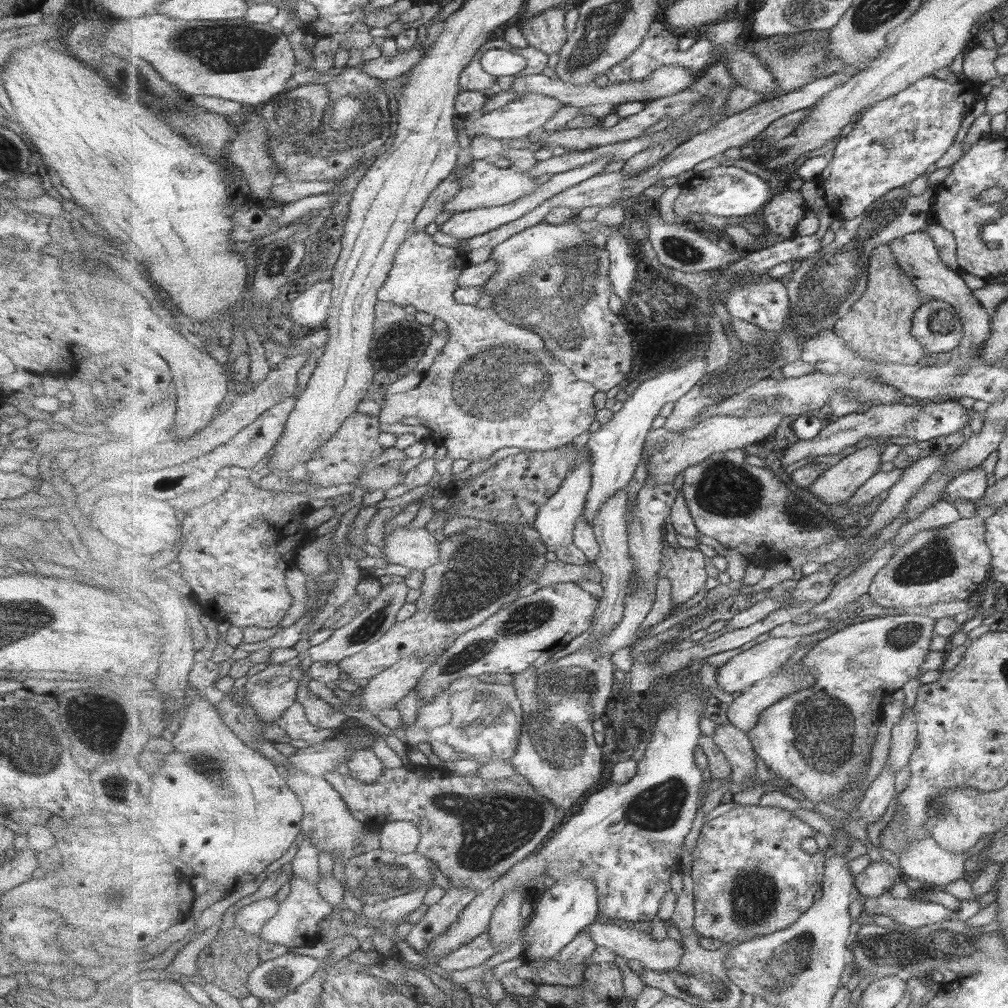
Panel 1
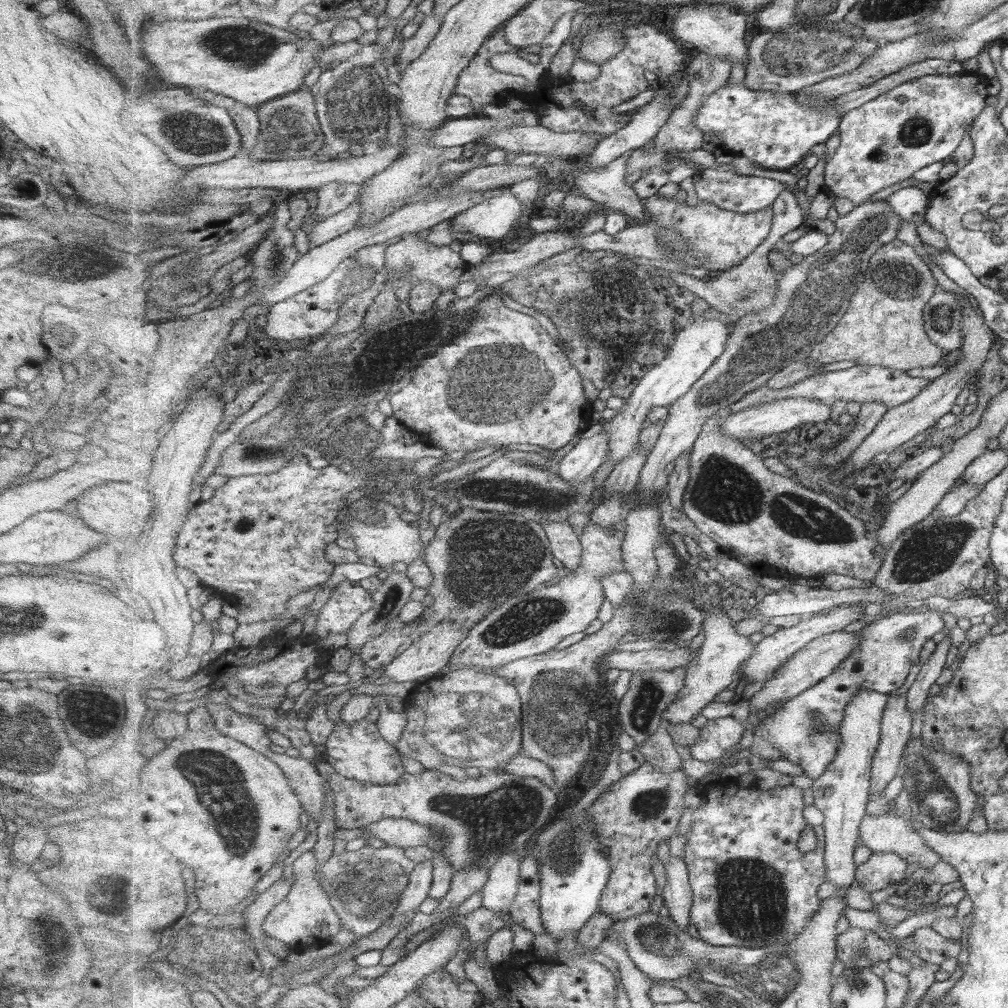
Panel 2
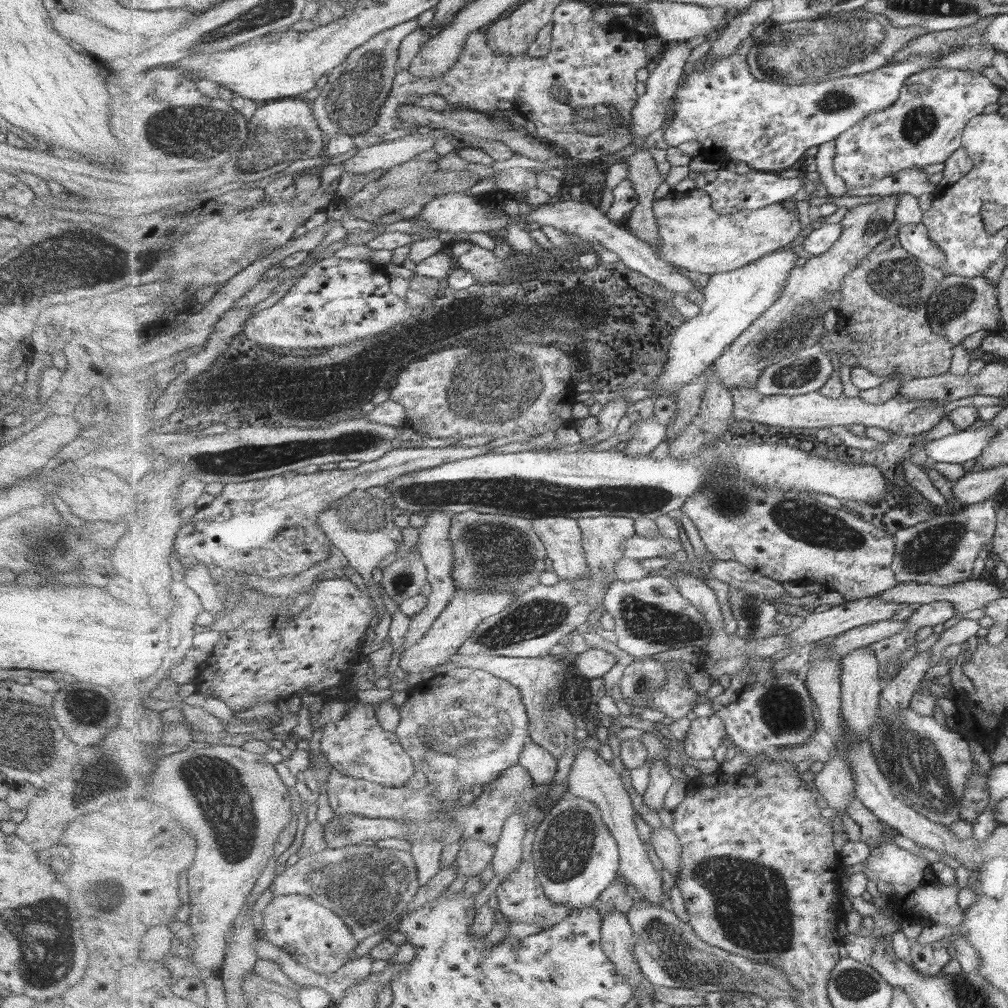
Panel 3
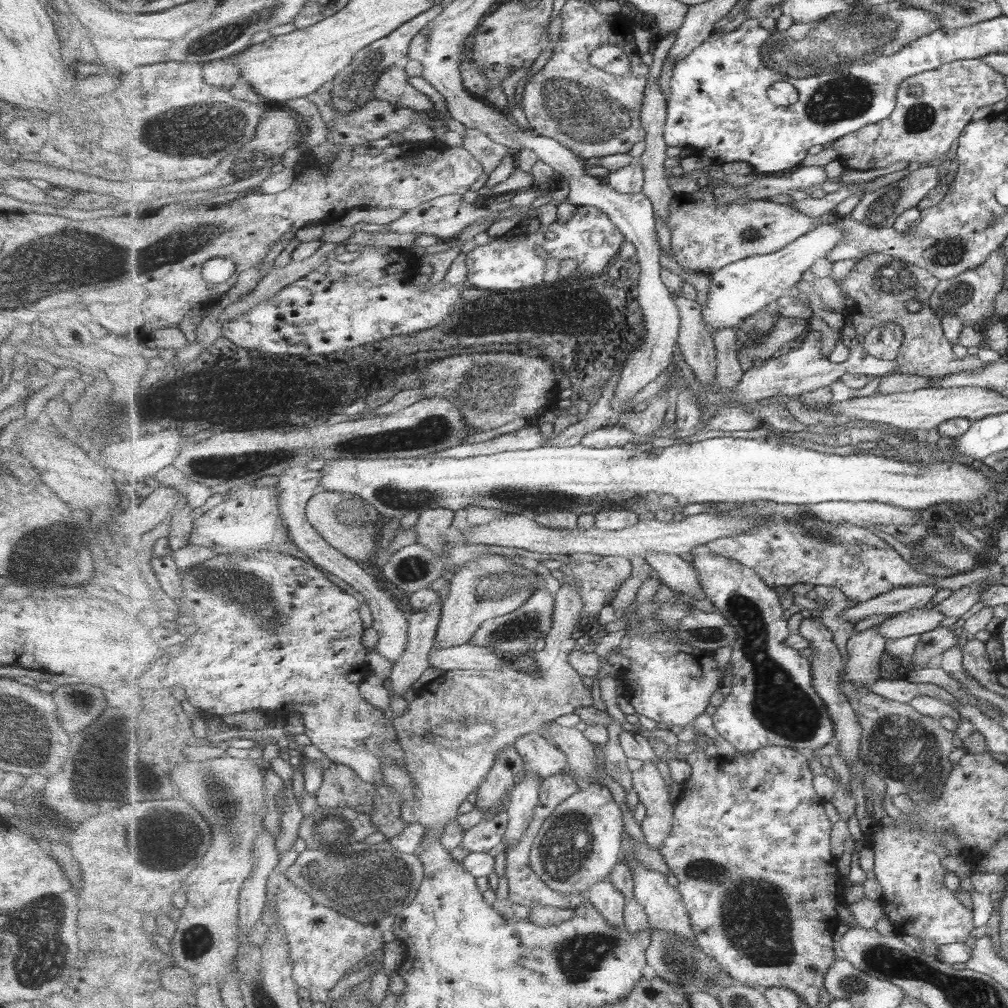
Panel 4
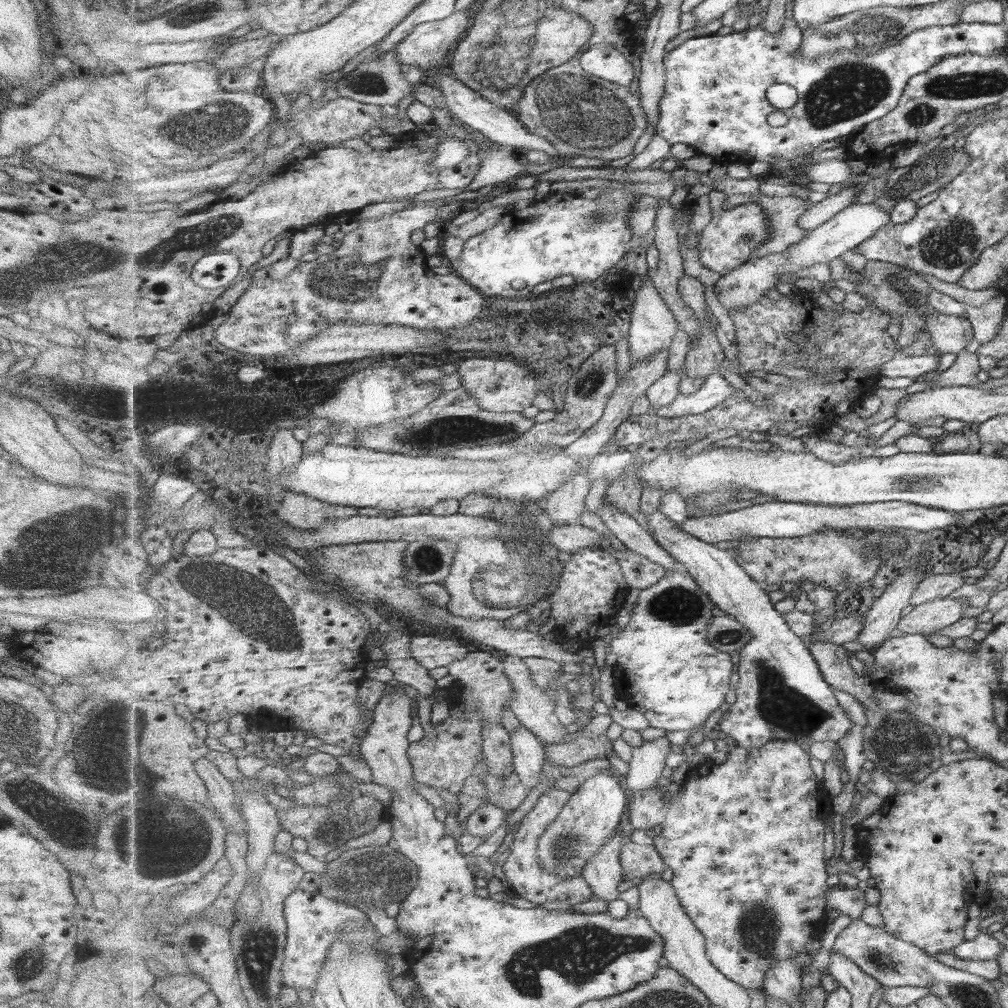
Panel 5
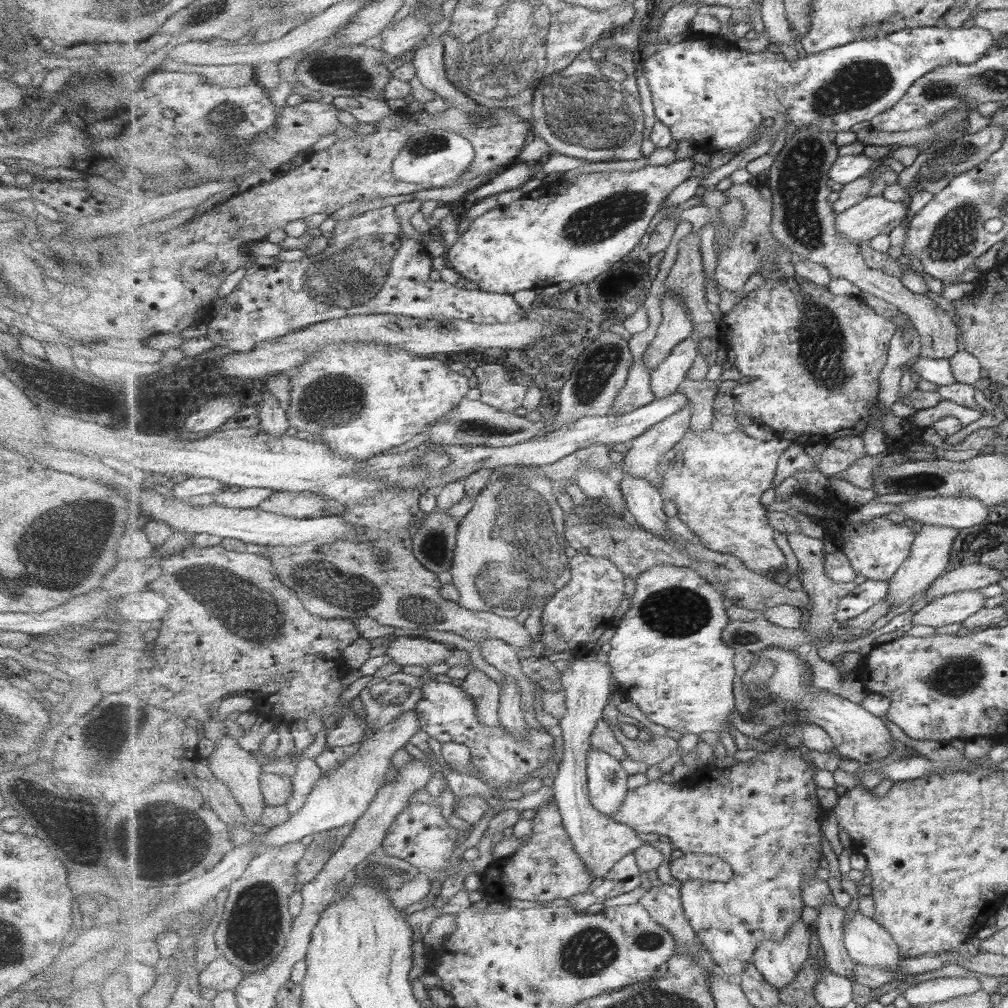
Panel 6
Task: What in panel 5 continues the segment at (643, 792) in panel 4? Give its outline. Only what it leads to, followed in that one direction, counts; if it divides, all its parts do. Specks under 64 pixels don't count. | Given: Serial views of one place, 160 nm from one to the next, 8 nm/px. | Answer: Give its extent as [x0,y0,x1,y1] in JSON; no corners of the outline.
[628,736,671,792]

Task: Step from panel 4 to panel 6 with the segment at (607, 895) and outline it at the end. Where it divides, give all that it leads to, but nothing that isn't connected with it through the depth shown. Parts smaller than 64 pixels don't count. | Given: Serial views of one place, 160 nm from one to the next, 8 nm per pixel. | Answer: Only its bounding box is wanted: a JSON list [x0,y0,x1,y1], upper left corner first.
[553,656,645,878]

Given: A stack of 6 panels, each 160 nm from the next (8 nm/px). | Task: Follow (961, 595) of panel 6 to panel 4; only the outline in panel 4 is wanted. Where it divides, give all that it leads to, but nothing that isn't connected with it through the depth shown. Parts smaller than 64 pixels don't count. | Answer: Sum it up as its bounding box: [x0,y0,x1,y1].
[879,608,947,639]

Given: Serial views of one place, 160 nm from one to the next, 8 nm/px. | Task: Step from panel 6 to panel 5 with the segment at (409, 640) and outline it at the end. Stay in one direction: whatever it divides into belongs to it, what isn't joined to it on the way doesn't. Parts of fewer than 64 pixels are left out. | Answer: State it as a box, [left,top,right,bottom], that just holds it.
[409,631,471,670]

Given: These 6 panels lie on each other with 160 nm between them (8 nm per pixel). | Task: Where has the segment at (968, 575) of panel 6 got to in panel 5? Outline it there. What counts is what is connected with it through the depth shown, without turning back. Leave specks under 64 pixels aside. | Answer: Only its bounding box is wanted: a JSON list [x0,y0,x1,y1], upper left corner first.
[911,571,965,607]

